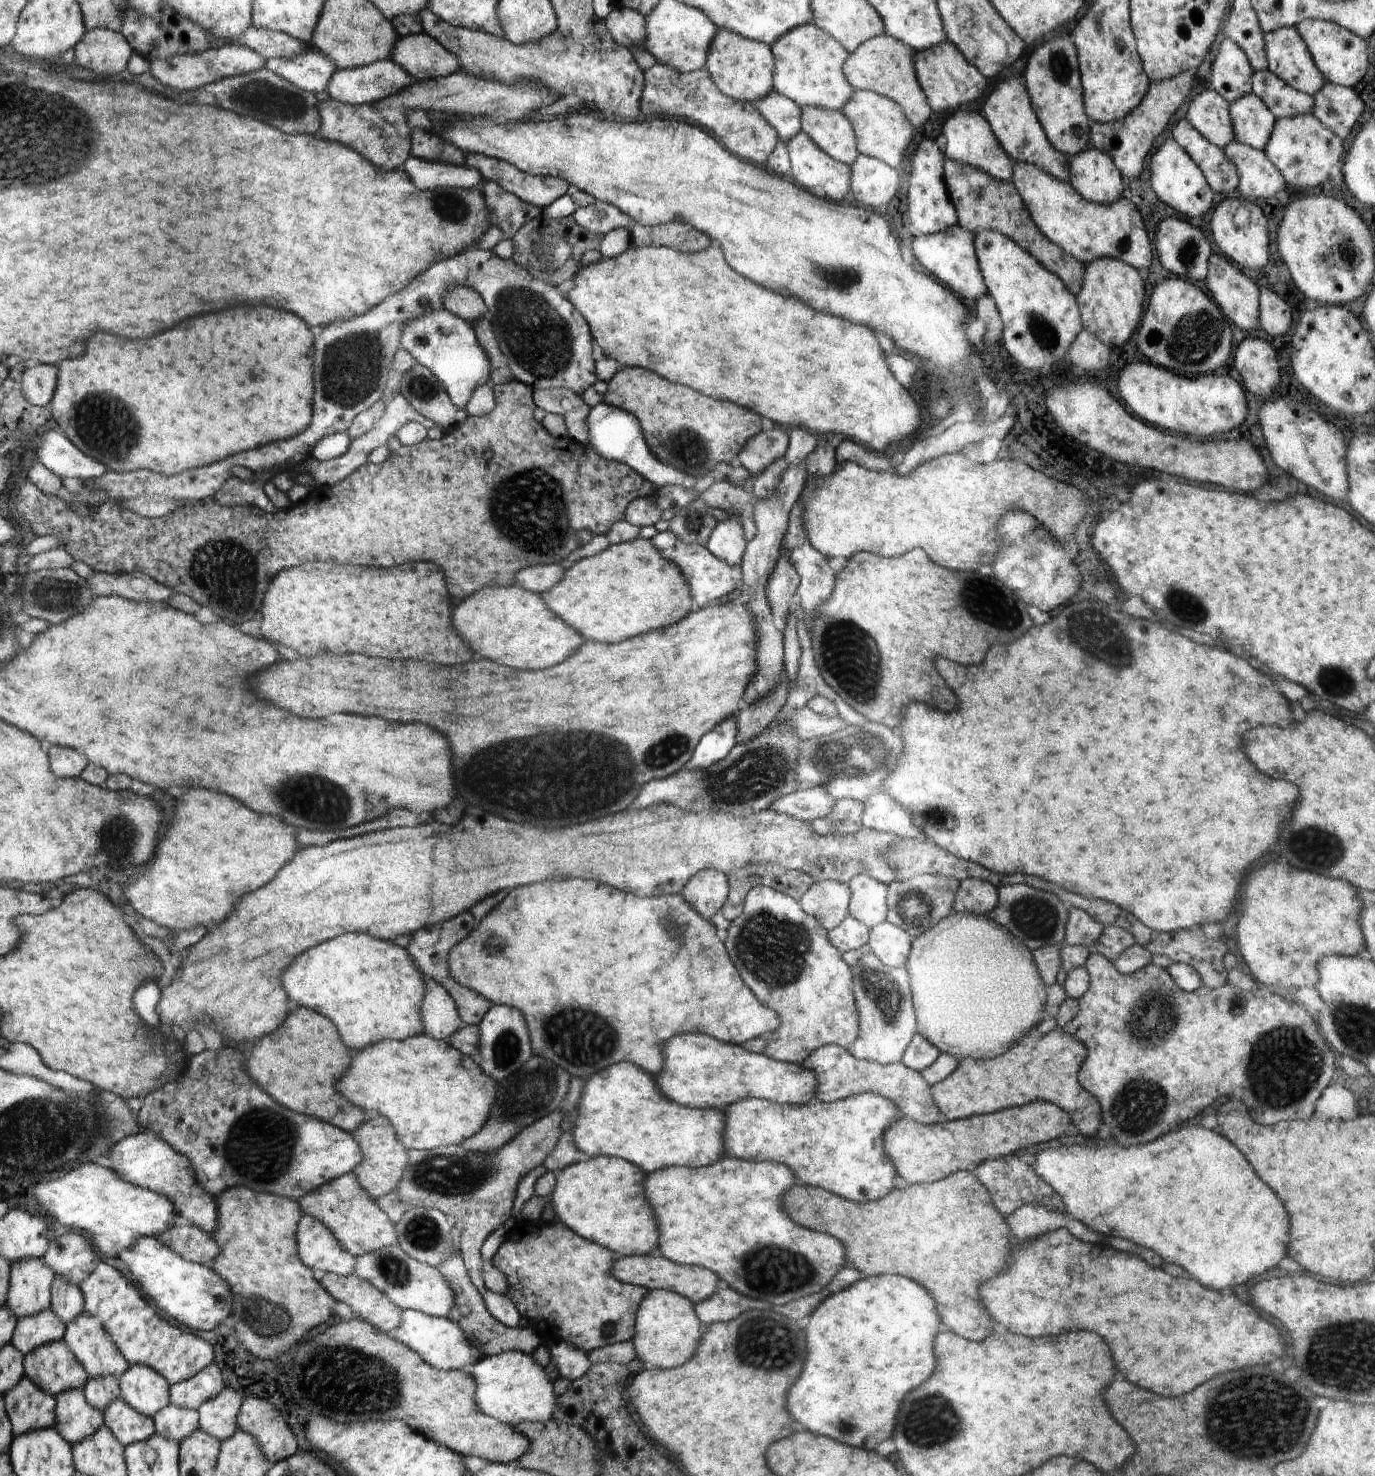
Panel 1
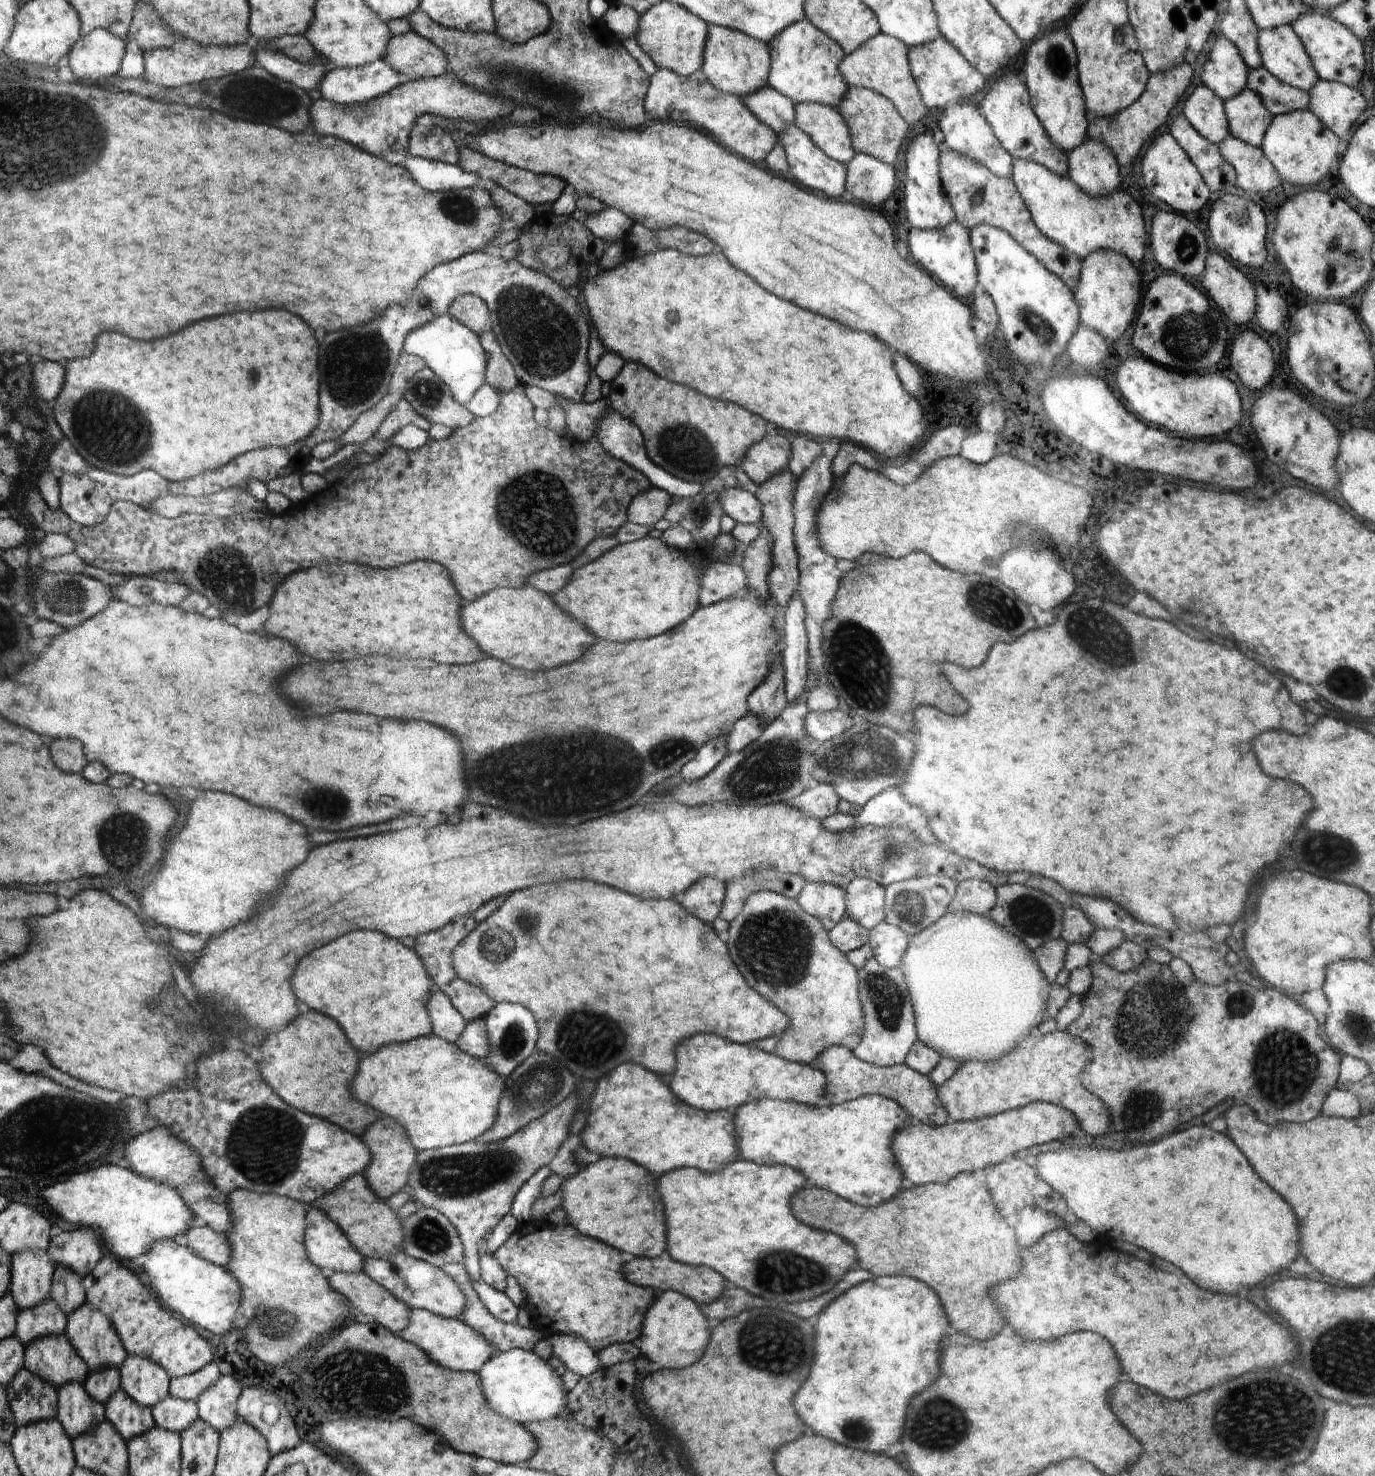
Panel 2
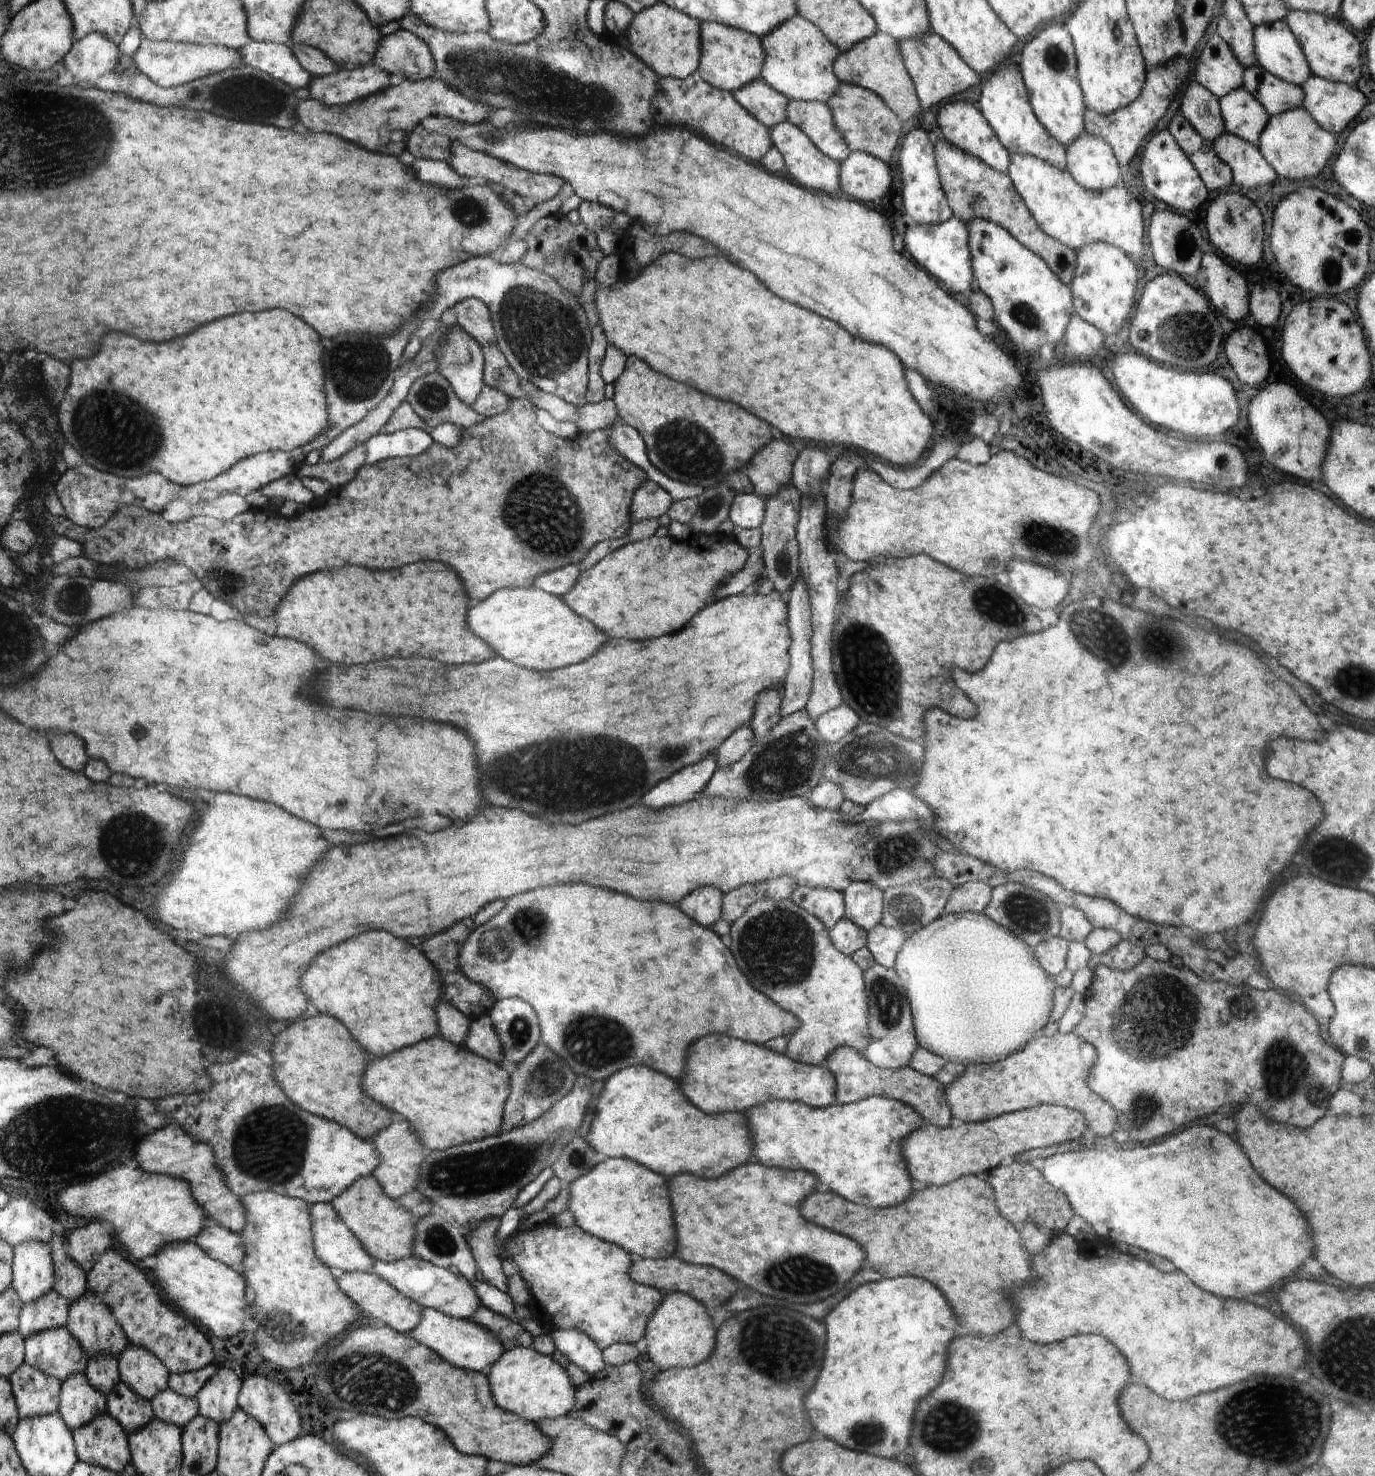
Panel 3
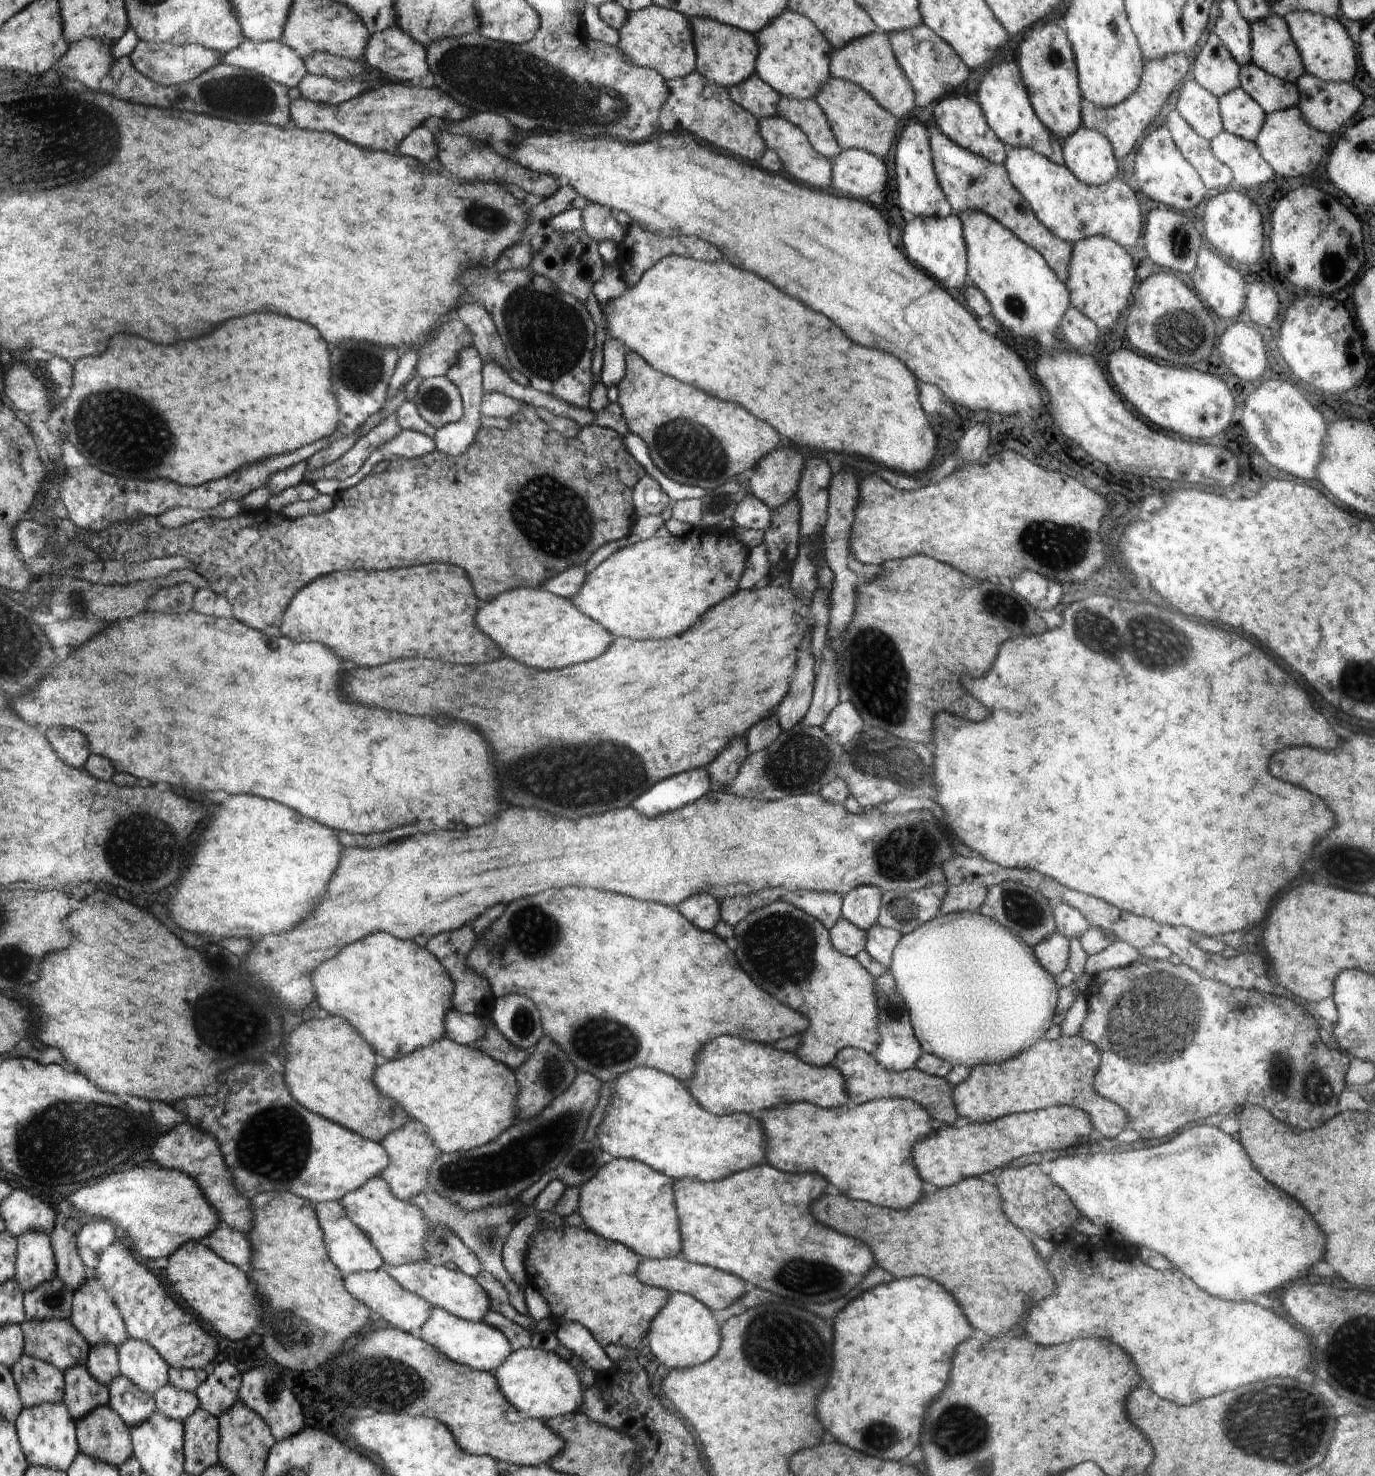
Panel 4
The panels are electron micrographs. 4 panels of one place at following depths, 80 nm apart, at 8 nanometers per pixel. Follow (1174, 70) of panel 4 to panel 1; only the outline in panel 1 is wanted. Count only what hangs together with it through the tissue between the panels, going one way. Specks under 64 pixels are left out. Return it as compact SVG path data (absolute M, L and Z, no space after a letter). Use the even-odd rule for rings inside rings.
M1182 71L1172 78L1151 81L1140 104L1124 118L1113 123L1091 123L1090 144L1112 157L1116 168L1122 173L1125 181L1138 178L1144 168L1144 157L1148 156L1148 152L1152 150L1154 140L1161 132L1164 132L1170 118L1192 90L1193 77L1194 72Z

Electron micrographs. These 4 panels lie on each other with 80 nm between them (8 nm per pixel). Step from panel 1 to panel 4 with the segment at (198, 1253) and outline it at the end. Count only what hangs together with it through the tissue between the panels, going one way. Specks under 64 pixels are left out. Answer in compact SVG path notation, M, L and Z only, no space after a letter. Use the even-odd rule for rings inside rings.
M218 1225L203 1240L206 1246L209 1246L222 1260L230 1264L235 1264L243 1271L250 1270L250 1265L255 1259L255 1250L247 1234L228 1225Z

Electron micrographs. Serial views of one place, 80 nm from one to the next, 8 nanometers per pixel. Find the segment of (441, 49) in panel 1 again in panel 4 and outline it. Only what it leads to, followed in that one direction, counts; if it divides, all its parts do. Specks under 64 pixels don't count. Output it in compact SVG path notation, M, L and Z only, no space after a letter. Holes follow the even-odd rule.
M396 25L369 36L362 60L398 83L420 78L430 70L426 49Z

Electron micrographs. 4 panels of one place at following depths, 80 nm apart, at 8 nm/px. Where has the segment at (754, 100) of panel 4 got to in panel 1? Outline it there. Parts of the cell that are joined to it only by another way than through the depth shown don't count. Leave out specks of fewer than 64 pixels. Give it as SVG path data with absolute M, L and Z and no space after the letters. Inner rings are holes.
M770 91L753 105L786 144L801 129L801 107L778 91Z

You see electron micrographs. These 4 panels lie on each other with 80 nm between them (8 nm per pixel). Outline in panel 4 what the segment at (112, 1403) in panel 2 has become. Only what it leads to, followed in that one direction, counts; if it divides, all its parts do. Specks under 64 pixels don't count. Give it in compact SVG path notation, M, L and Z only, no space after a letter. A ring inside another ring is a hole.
M122 1374L109 1384L109 1396L109 1406L132 1428L145 1423L157 1411L155 1396L143 1391Z

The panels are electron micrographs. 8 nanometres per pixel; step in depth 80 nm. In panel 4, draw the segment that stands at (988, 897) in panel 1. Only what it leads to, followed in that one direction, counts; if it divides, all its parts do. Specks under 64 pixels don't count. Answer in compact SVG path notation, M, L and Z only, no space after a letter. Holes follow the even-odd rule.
M976 883L949 885L942 897L938 914L978 911L985 901L987 888Z

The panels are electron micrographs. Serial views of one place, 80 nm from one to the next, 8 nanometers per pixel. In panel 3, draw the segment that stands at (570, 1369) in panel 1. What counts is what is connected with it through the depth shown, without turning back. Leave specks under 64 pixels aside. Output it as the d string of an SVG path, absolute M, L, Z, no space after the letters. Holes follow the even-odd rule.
M558 1329L551 1337L555 1348L586 1374L594 1375L607 1365L601 1348L581 1330Z

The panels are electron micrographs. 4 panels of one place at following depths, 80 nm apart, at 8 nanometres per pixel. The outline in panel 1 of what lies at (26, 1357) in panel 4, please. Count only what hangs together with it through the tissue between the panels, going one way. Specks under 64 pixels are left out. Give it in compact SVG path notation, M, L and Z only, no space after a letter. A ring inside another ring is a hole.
M26 1375L3 1394L3 1399L14 1437L28 1431L56 1427L57 1400L38 1388Z

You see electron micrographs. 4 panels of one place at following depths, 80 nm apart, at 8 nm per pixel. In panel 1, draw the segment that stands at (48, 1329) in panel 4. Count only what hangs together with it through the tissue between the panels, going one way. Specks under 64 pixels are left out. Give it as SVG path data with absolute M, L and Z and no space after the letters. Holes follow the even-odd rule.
M63 1340L35 1348L24 1356L25 1375L52 1396L82 1389L90 1376Z

